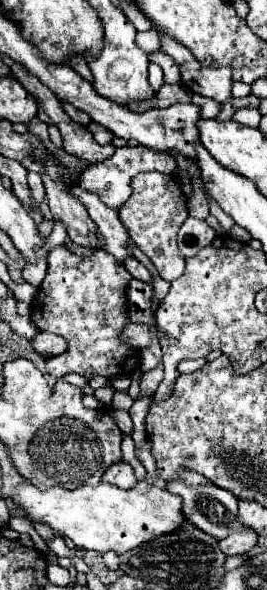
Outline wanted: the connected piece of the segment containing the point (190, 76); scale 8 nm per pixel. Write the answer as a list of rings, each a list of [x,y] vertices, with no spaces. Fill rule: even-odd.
[[[158,29],[162,51],[172,57],[182,75],[182,83],[198,95],[210,97],[218,103],[226,103],[230,99],[230,87],[232,87],[232,69],[230,67],[206,67],[200,61],[194,59],[194,55],[176,39],[166,35]]]

